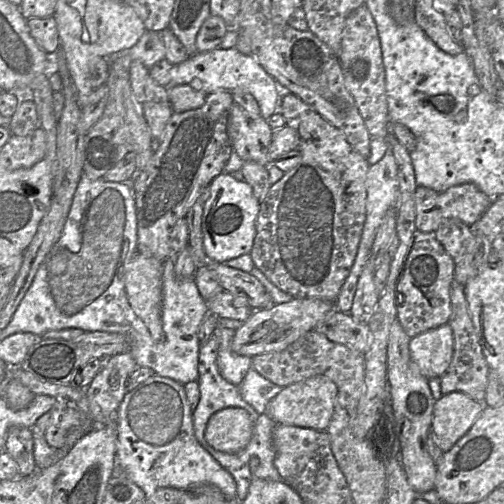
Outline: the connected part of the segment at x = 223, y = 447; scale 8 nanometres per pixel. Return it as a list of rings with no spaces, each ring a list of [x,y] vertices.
[[[228,407],[209,419],[205,440],[218,451],[236,454],[249,444],[254,426],[255,422],[246,409]]]

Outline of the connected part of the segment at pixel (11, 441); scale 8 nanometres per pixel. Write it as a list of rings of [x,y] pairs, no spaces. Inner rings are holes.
[[[11,428],[7,435],[5,450],[16,461],[20,477],[29,476],[37,470],[31,428]]]

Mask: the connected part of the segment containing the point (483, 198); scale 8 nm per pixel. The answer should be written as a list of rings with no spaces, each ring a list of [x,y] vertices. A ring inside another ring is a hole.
[[[471,183],[453,186],[445,192],[436,192],[430,188],[417,186],[415,190],[416,230],[423,233],[435,233],[451,221],[461,221],[470,227],[479,220],[491,202],[487,195]]]

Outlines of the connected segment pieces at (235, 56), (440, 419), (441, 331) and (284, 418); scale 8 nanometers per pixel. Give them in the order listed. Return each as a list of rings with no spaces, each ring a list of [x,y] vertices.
[[[237,48],[221,49],[197,53],[179,65],[173,65],[170,71],[168,90],[177,85],[190,85],[194,79],[202,82],[201,90],[207,94],[215,91],[246,90],[257,100],[261,115],[268,120],[279,111],[280,100],[284,90],[270,76],[254,56],[245,55]]]
[[[462,392],[442,395],[433,408],[431,430],[443,452],[449,451],[472,427],[484,404]]]
[[[446,323],[419,334],[410,340],[409,350],[424,377],[428,380],[442,377],[453,357],[452,328]]]
[[[314,376],[283,387],[268,404],[266,412],[278,424],[286,424],[327,431],[333,417],[338,396],[336,384],[325,376]]]

